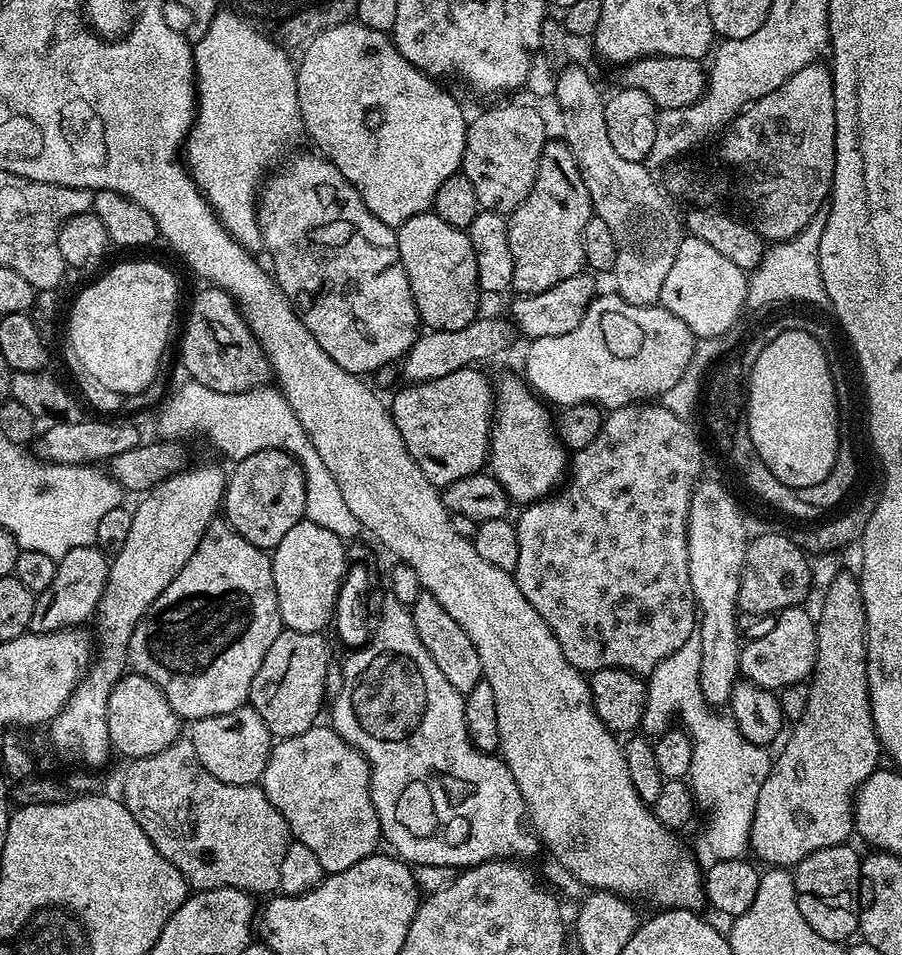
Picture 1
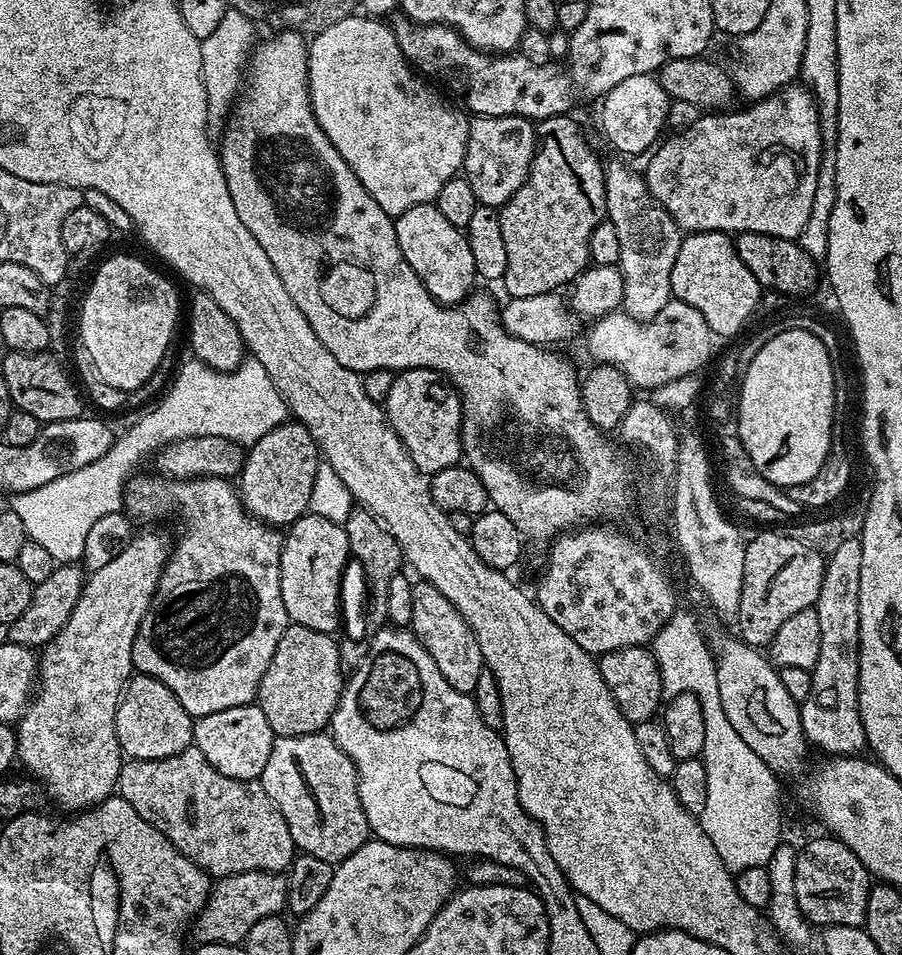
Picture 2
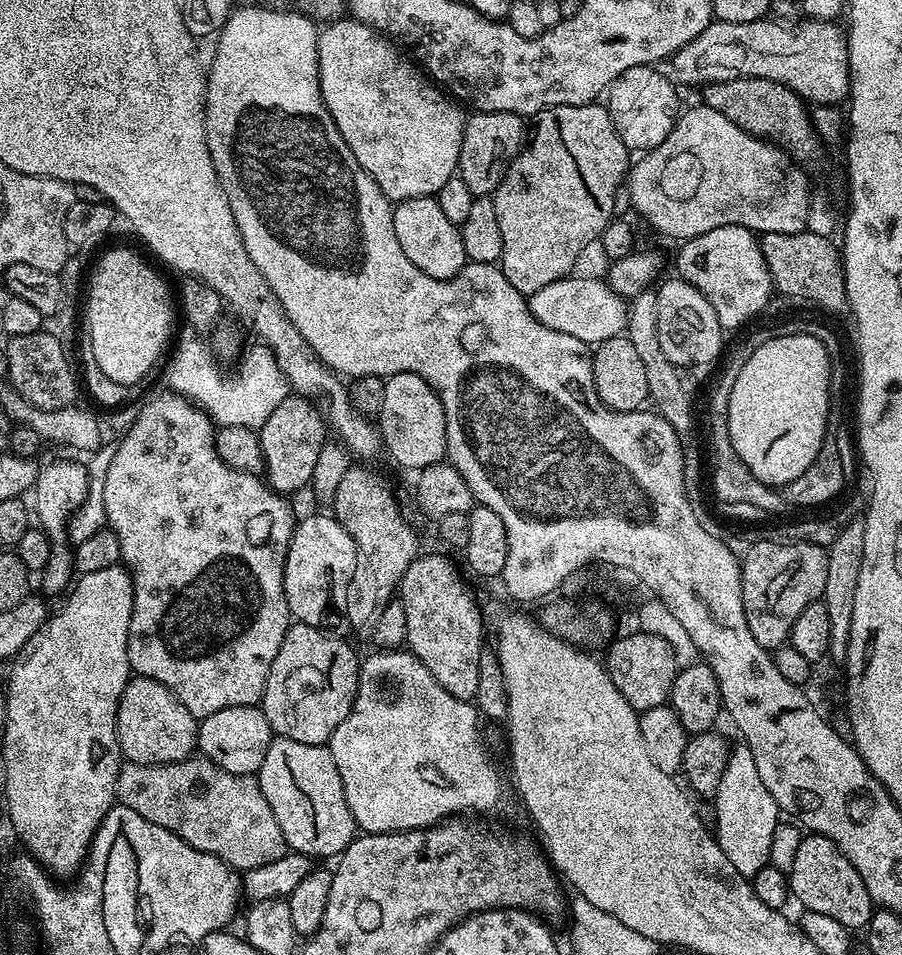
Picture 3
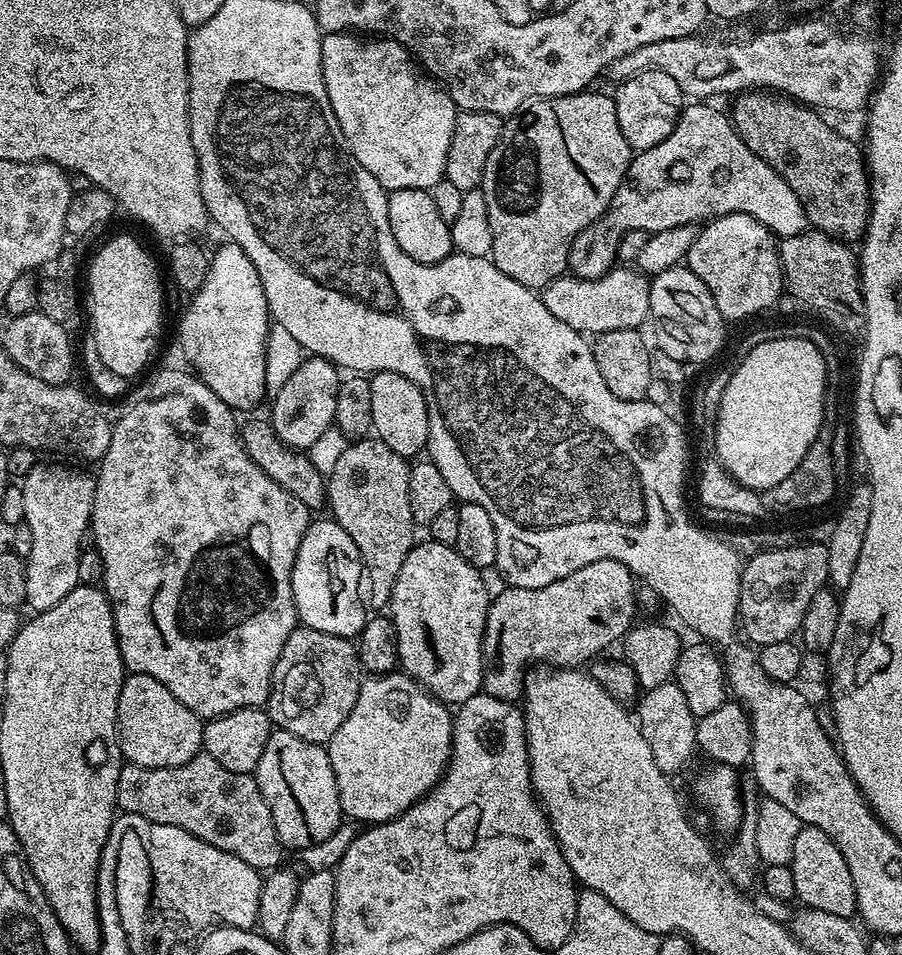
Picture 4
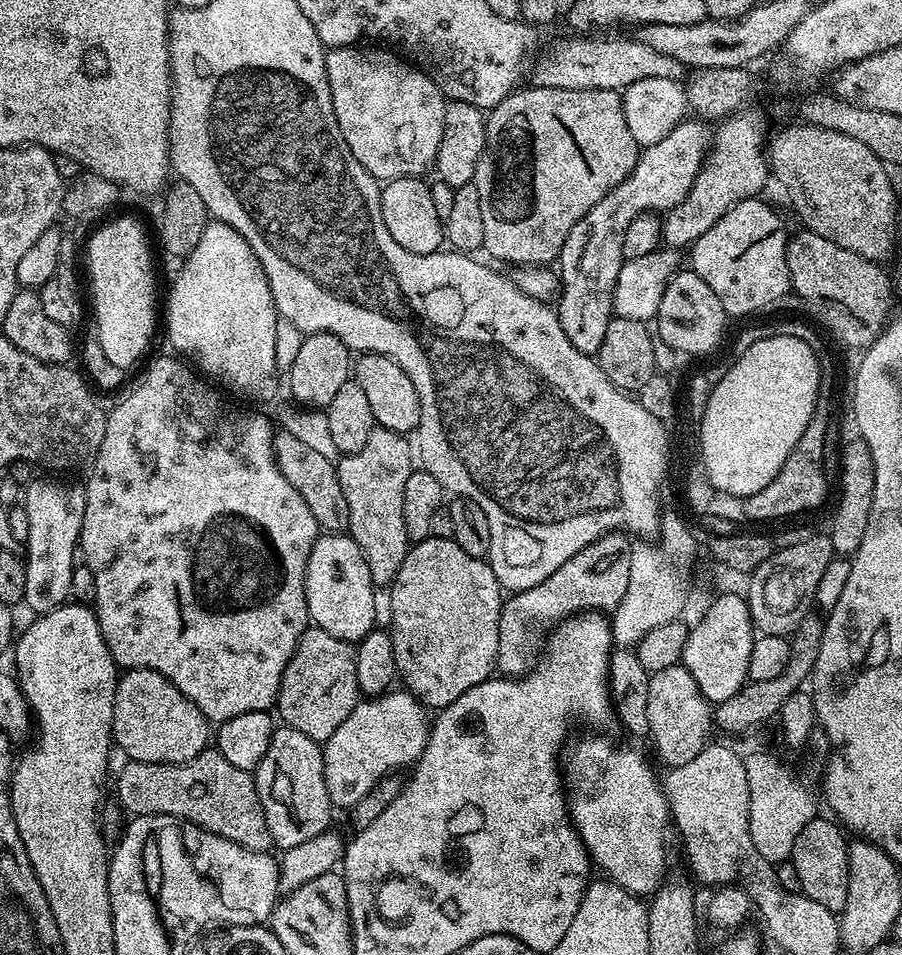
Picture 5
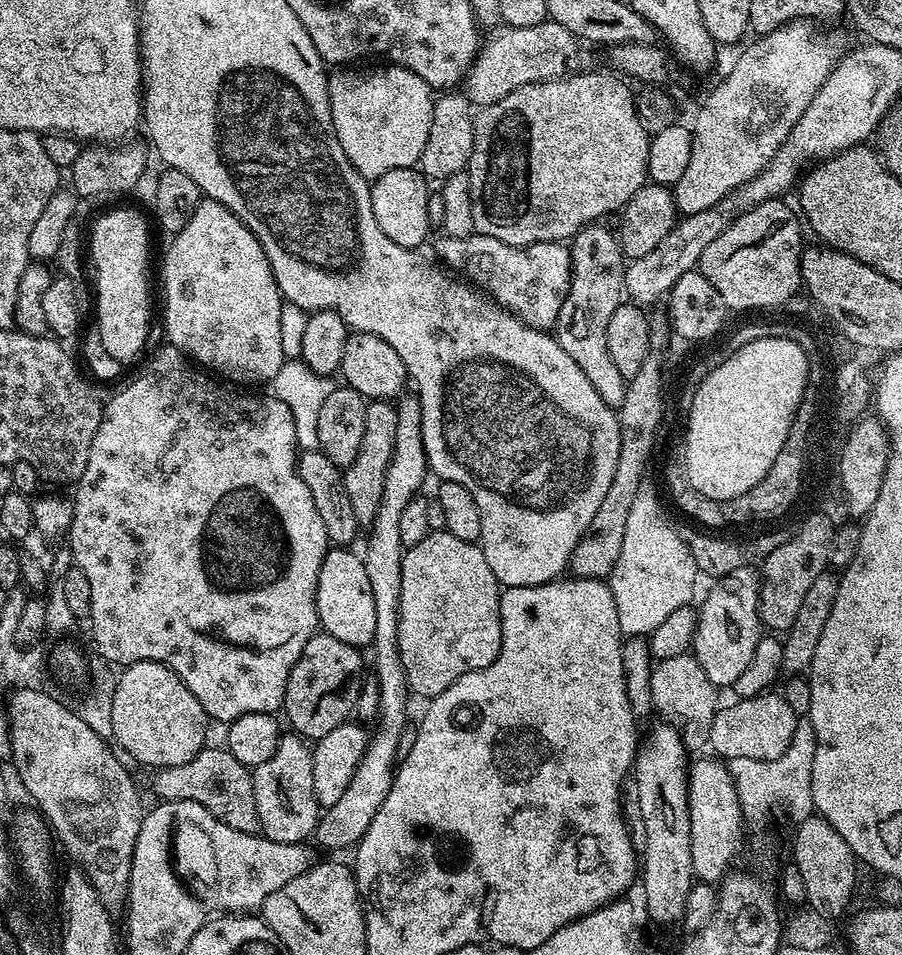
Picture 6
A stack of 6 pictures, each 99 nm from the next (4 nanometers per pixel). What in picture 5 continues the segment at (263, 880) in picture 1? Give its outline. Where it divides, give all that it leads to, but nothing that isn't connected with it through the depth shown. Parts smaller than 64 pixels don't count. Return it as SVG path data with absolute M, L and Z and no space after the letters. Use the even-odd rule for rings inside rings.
M209 746L196 755L193 760L184 764L155 764L154 762L138 762L128 760L116 780L116 796L122 807L132 816L173 816L179 820L188 820L204 828L210 834L218 834L230 842L238 842L238 846L246 846L246 850L267 852L273 847L270 838L270 826L266 826L266 814L262 810L262 802L258 798L258 790L253 773L238 770L215 747Z

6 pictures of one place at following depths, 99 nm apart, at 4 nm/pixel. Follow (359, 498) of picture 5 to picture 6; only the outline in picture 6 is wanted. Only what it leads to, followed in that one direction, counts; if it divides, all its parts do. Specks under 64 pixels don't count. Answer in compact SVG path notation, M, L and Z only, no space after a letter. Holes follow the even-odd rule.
M387 400L371 401L366 410L366 430L362 433L362 447L358 450L358 458L354 458L354 462L350 462L350 466L343 469L346 494L350 494L354 518L358 518L361 526L371 526L378 514L382 490L386 486L386 474L392 464L394 438L397 434L396 404Z

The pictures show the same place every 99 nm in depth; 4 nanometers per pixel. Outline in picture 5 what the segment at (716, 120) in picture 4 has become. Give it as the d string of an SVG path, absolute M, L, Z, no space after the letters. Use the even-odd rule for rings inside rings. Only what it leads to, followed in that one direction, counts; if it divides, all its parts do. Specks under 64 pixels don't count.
M685 118L680 124L667 134L666 138L653 145L645 147L636 160L632 173L620 183L598 206L590 206L586 214L566 234L566 242L562 246L558 257L558 315L562 330L566 330L566 338L578 346L587 356L595 357L602 346L602 338L606 335L606 326L613 318L612 299L614 298L614 286L618 282L620 268L624 265L625 258L622 254L622 238L626 238L626 229L634 218L645 214L667 214L672 208L690 194L690 186L694 186L705 160L708 159L708 150L712 147L713 133L709 125L700 118Z

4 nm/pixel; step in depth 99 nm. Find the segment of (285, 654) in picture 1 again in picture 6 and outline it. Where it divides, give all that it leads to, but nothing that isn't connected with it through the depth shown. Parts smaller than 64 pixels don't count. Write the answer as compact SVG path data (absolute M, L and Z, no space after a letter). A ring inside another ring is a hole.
M323 630L317 631L310 642L306 642L306 650L302 650L298 662L294 662L294 670L290 670L282 709L283 715L288 715L292 723L291 731L295 735L315 742L352 716L360 681L365 675L366 660L360 655L361 649L329 636Z

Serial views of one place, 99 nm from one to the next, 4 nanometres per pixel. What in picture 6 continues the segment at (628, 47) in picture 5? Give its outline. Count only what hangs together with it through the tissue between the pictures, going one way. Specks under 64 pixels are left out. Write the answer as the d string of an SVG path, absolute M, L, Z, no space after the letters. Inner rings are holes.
M551 18L543 20L538 26L494 27L487 33L475 62L468 69L466 95L473 105L483 106L506 98L506 94L522 86L559 80L561 76L569 75L570 70L581 67L580 48L581 41L570 34L566 26Z

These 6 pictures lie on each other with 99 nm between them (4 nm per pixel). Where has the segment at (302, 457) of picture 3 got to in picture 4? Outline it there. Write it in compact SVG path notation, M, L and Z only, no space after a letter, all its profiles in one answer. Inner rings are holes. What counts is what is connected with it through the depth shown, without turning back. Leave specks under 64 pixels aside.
M309 355L301 360L298 370L286 378L286 382L271 397L270 423L276 437L285 448L307 450L328 428L333 427L338 406L338 386L342 379L341 369L320 356Z

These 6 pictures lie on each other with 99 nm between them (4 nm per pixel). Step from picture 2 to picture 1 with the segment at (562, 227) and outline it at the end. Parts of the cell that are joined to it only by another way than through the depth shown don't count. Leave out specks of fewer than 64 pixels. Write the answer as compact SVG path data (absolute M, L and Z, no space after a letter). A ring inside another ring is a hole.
M552 138L545 143L536 181L522 206L507 217L510 254L514 254L512 288L521 296L533 296L566 278L581 275L585 267L582 230L594 215L591 196L587 192L578 162L563 139Z

